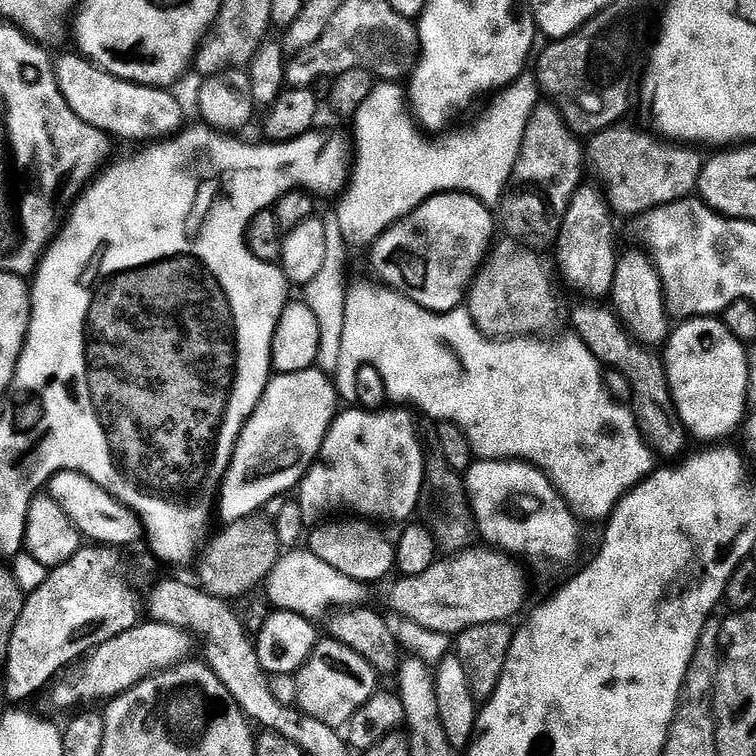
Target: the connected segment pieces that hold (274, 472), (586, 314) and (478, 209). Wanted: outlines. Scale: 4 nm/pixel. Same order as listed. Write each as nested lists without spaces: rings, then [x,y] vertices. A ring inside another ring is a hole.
[[[316,366],[301,372],[276,374],[269,379],[258,406],[252,411],[252,417],[240,432],[228,473],[220,487],[218,514],[224,518],[225,525],[259,513],[263,504],[270,503],[275,496],[280,496],[291,488],[293,491],[299,485],[309,468],[316,463],[320,447],[324,445],[330,426],[338,415],[336,400],[338,401],[338,393],[335,383],[330,379],[329,373],[321,372]]]
[[[588,307],[592,308],[580,308],[572,318],[572,324],[576,327],[573,328],[575,335],[584,341],[584,345],[596,355],[601,365],[608,367],[609,364],[610,367],[617,368],[628,379],[628,384],[632,387],[630,411],[644,443],[659,459],[661,456],[664,462],[675,461],[672,460],[675,456],[683,457],[689,451],[687,448],[690,433],[680,421],[680,417],[669,407],[672,404],[672,393],[668,391],[668,374],[664,371],[663,359],[643,345],[636,344],[611,307]]]
[[[441,192],[440,195],[432,196],[426,203],[417,206],[412,213],[404,216],[393,228],[388,228],[376,239],[375,244],[371,245],[370,248],[370,253],[372,252],[372,266],[377,274],[381,276],[377,277],[387,287],[392,288],[395,292],[400,292],[404,296],[409,296],[418,306],[422,306],[431,312],[452,312],[465,303],[468,289],[472,287],[472,281],[476,279],[476,273],[479,272],[480,265],[484,263],[490,249],[493,247],[492,228],[494,232],[494,212],[489,205],[483,204],[482,201],[468,195],[466,192]]]

